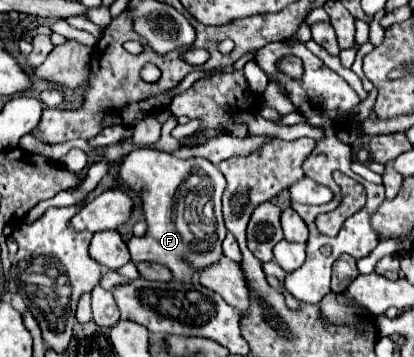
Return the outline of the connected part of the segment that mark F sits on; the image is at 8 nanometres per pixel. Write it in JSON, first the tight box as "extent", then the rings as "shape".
{"extent":[119,149,227,279],"shape":[[[137,149],[123,159],[119,177],[141,199],[149,225],[143,237],[131,237],[127,243],[133,263],[161,263],[171,269],[175,279],[191,279],[201,267],[223,255],[221,241],[227,231],[221,215],[221,193],[225,177],[213,163],[207,159],[183,161],[171,153]]]}

